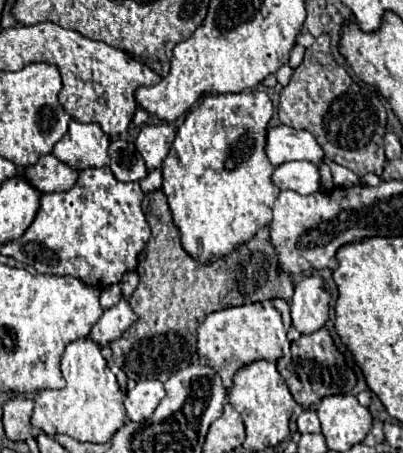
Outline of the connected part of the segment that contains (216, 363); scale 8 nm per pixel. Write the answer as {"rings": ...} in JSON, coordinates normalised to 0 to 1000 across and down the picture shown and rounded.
{"rings":[[[697,658],[605,671],[586,680],[561,680],[531,693],[516,693],[511,706],[491,720],[486,728],[486,777],[491,777],[491,799],[516,804],[521,812],[536,812],[546,821],[551,848],[561,861],[576,857],[581,826],[635,799],[635,795],[670,795],[685,799],[690,790],[705,786],[705,775],[720,766],[712,748],[715,722],[722,717],[717,669]]]}

